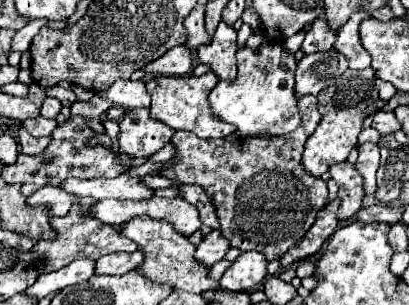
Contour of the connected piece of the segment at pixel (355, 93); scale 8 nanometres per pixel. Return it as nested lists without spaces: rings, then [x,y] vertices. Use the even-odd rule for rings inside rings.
[[[368,67],[364,71],[352,71],[348,69],[336,85],[324,89],[318,93],[318,111],[322,115],[316,131],[308,137],[304,155],[302,155],[302,165],[312,177],[320,177],[324,171],[328,171],[332,165],[346,161],[348,153],[352,147],[358,143],[358,135],[362,131],[362,121],[364,117],[380,109],[384,101],[378,97],[378,89],[374,85],[374,71]]]

